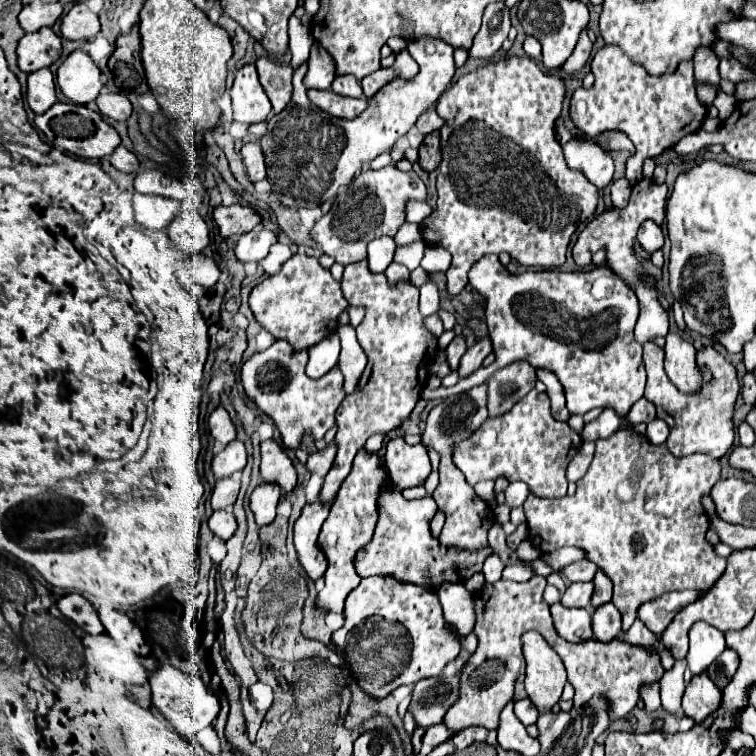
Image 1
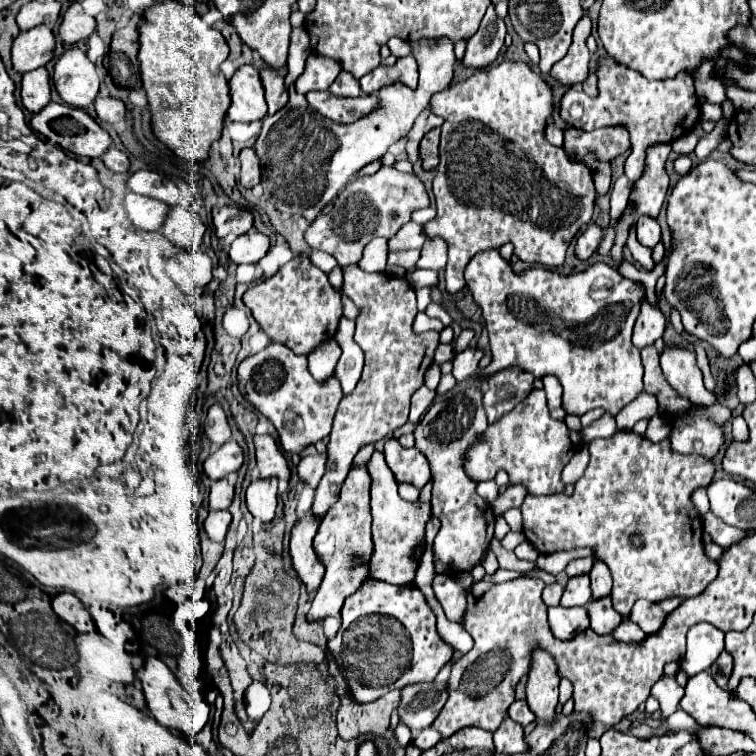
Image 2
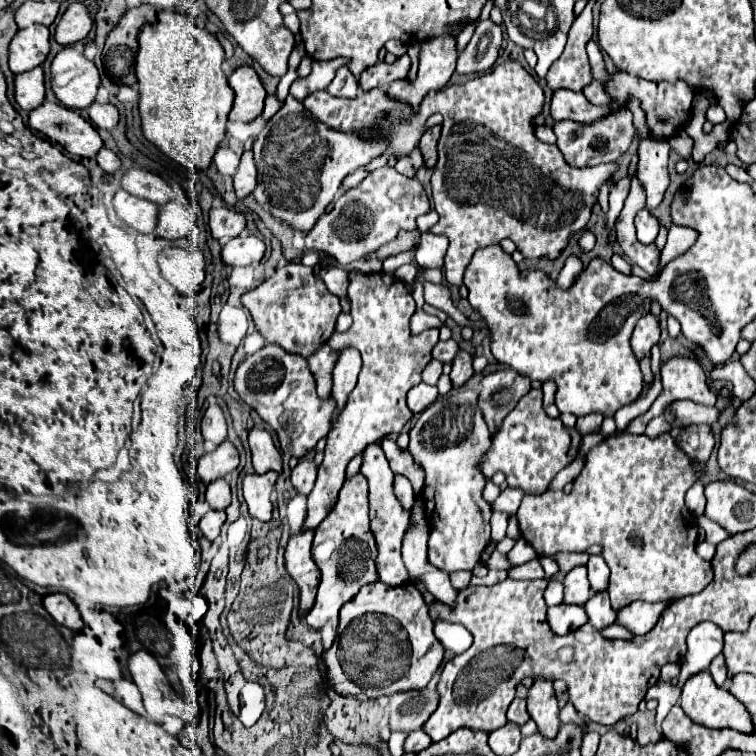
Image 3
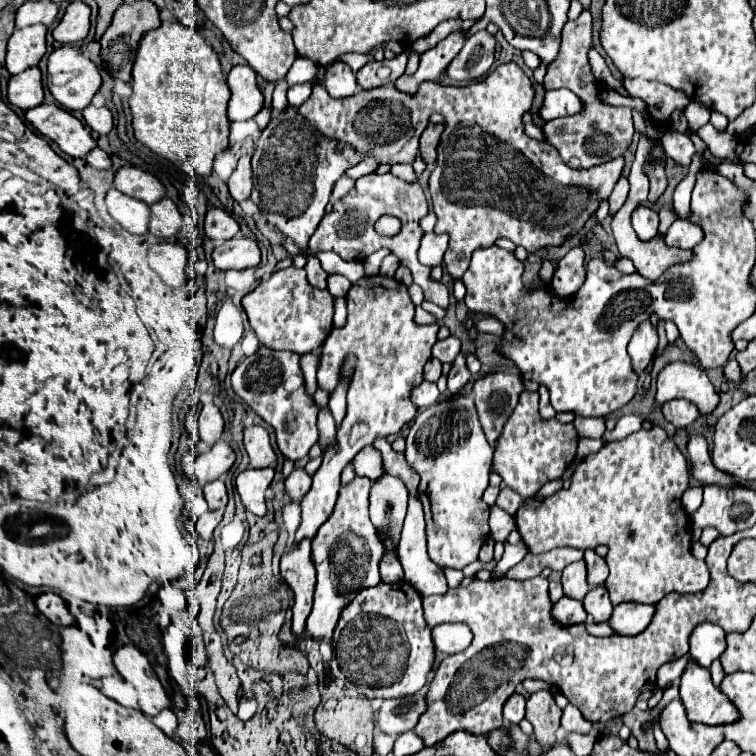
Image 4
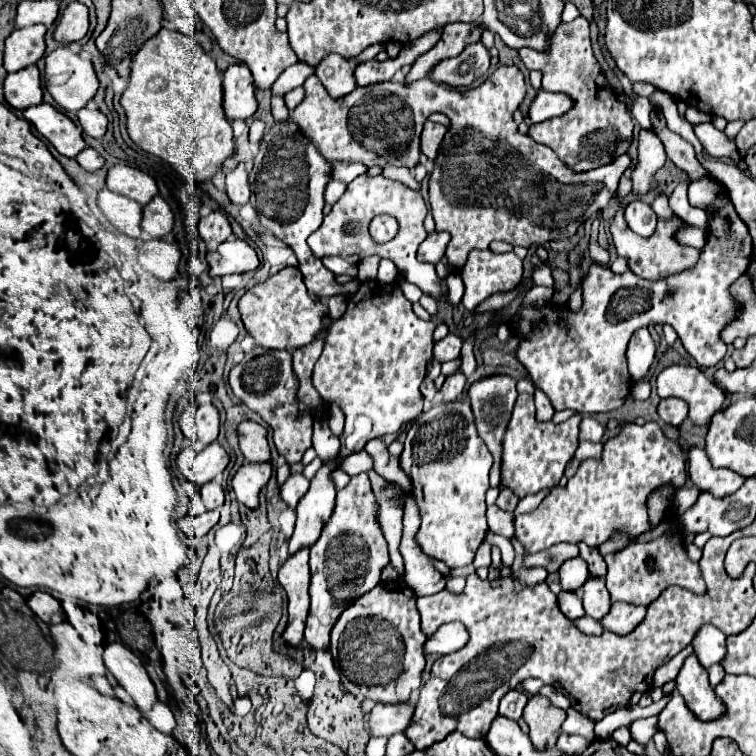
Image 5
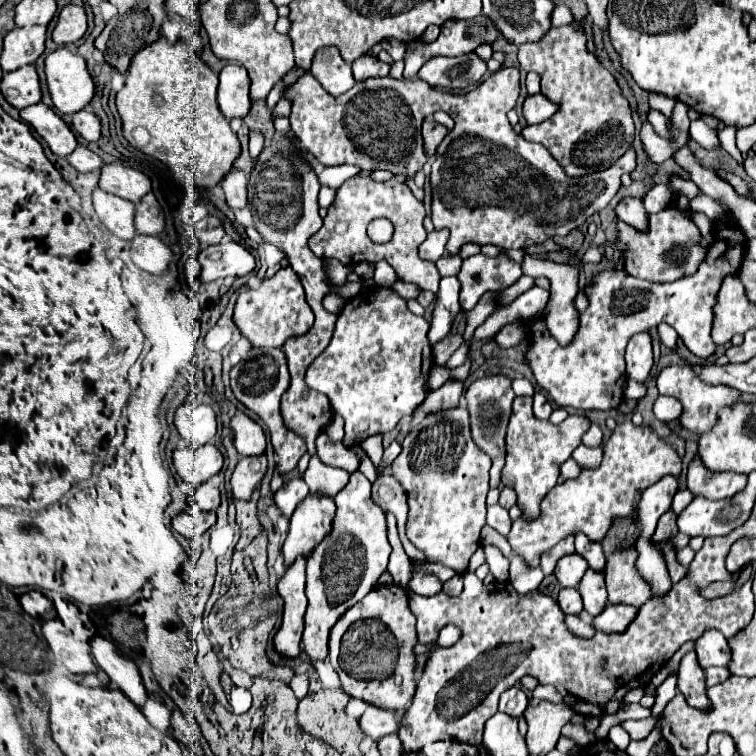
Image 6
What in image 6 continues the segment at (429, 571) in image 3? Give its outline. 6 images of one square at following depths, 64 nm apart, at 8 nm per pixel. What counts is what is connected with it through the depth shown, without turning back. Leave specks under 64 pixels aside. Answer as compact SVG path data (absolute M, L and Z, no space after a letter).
M414 572L410 584L408 584L416 594L422 596L436 596L442 592L442 582L436 576L428 576L428 574L418 574Z

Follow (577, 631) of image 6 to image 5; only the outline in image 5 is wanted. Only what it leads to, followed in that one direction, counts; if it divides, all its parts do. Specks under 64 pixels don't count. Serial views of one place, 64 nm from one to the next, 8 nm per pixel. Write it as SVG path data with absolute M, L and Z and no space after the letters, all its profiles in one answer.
M582 616L580 620L574 620L572 624L574 624L582 634L594 634L594 636L596 636L596 634L602 634L602 632L604 632L604 628L602 628L596 620L592 620L590 616Z

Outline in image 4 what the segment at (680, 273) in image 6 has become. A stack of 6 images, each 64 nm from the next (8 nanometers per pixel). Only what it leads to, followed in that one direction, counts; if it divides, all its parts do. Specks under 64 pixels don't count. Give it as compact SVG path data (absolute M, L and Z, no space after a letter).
M626 204L614 214L612 232L614 232L614 240L616 240L620 256L630 258L636 266L636 272L650 280L660 278L670 266L684 264L694 258L692 250L670 248L664 242L664 234L658 234L648 242L640 240L636 232L632 230L630 212Z

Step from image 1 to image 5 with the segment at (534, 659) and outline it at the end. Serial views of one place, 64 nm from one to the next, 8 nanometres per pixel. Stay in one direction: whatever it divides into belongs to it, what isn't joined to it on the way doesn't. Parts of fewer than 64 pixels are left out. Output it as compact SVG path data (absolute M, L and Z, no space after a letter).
M532 696L524 708L524 720L530 728L530 740L536 750L550 750L558 740L566 712L550 704L544 696Z

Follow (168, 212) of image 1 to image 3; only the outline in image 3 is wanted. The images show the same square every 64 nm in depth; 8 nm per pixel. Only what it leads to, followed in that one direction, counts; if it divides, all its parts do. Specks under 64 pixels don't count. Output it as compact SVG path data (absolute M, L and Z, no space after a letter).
M118 190L112 198L114 210L118 214L118 218L128 224L132 230L140 232L140 234L150 234L154 230L156 224L156 212L158 206L148 202L148 200L140 200L124 190Z

